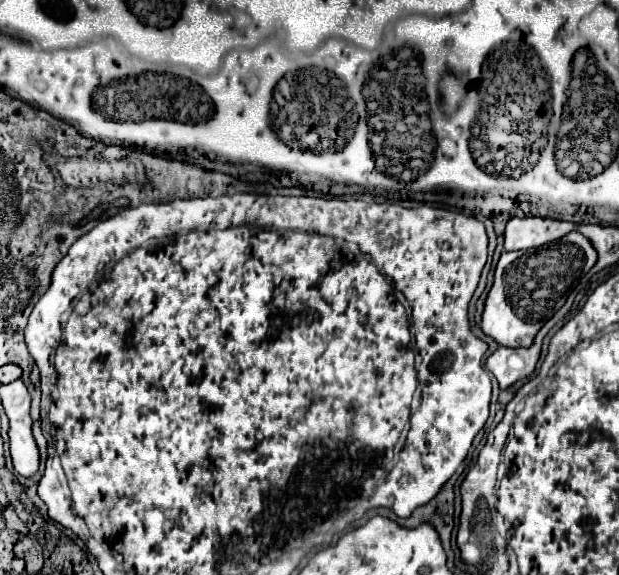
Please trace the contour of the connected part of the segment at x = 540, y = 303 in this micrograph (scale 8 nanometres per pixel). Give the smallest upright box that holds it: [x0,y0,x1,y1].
[481,232,597,346]

